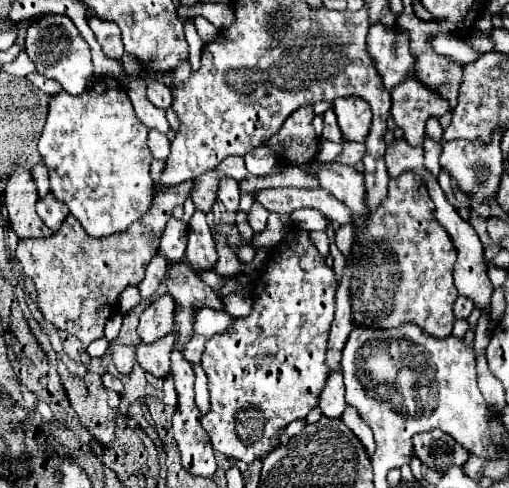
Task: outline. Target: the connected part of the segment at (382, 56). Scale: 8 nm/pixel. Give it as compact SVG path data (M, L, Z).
M376 22L368 30L366 48L382 76L384 88L392 90L410 76L414 60L408 48L408 32L400 32L396 26L384 26L382 22Z

